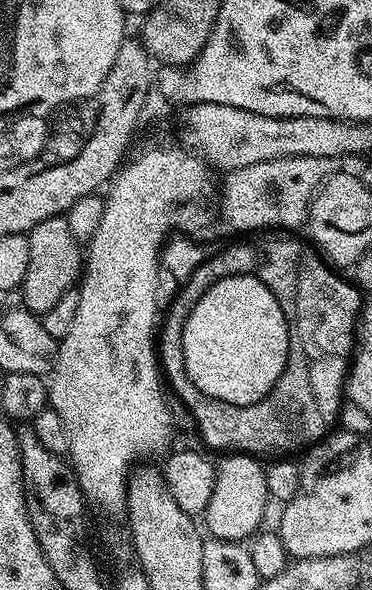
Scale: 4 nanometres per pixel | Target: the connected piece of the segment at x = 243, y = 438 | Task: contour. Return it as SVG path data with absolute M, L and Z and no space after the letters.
M159 328L156 339L159 366L165 380L175 395L192 413L194 423L201 439L212 449L226 453L249 454L262 457L262 407L254 402L250 406L230 405L216 398L208 398L188 377L184 365L183 331L165 331Z

